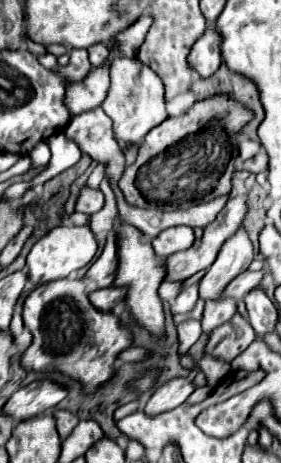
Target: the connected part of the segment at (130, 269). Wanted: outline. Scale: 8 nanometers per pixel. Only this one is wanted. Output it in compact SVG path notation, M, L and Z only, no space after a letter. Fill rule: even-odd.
M122 224L118 230L118 274L114 278L114 286L128 286L128 306L136 318L138 324L148 328L152 334L162 336L164 334L164 310L162 302L158 298L158 286L162 284L166 272L162 262L156 258L154 250L150 244L140 242L140 232L138 228L130 224Z

